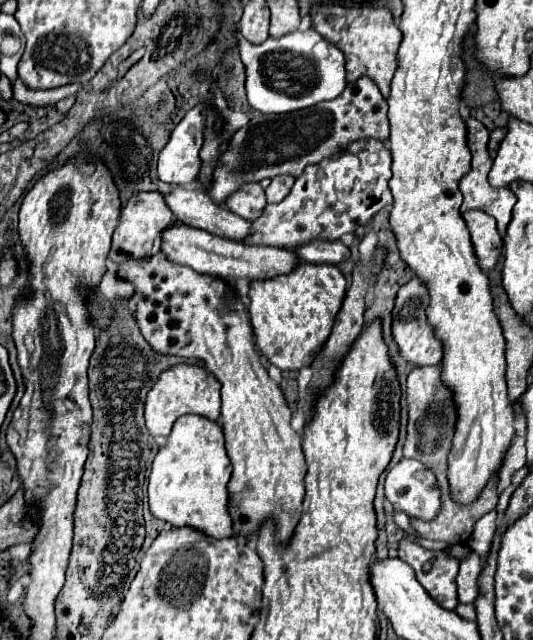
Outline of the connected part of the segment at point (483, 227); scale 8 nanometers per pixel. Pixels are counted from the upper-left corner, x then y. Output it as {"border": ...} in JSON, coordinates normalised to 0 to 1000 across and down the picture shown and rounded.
{"border":[[[899,327],[872,330],[869,342],[884,364],[895,414],[914,427],[936,414],[936,405],[944,398],[944,377],[940,377],[940,367],[932,364],[929,345],[921,336]]]}

